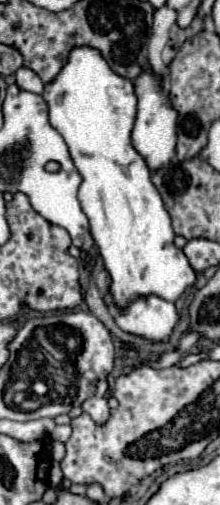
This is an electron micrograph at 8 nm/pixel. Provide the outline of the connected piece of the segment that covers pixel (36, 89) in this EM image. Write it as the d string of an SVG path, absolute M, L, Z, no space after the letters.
M20 67L16 71L16 83L18 83L18 87L22 87L26 91L32 91L32 93L42 93L42 89L44 89L42 79L28 67Z

